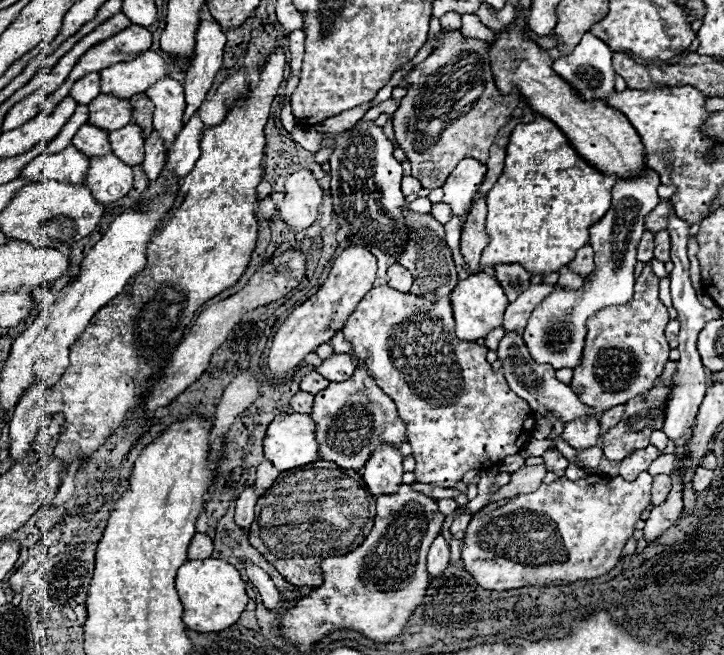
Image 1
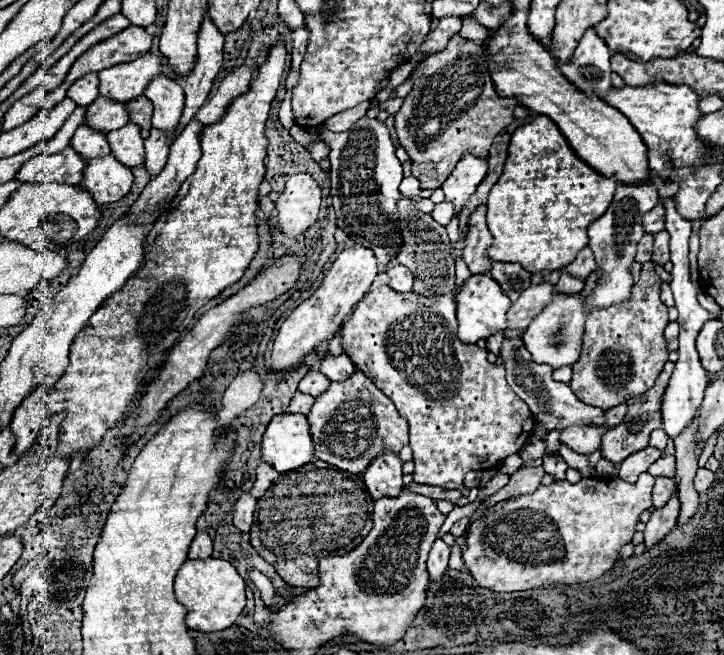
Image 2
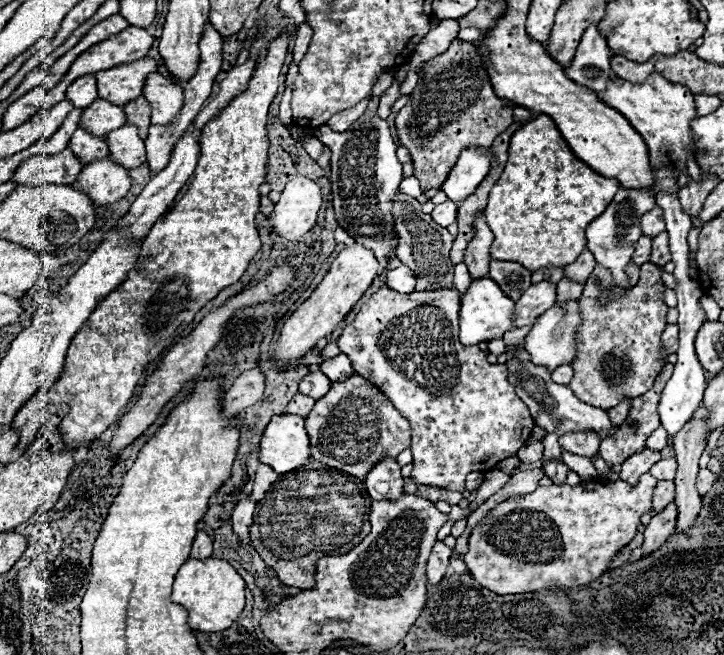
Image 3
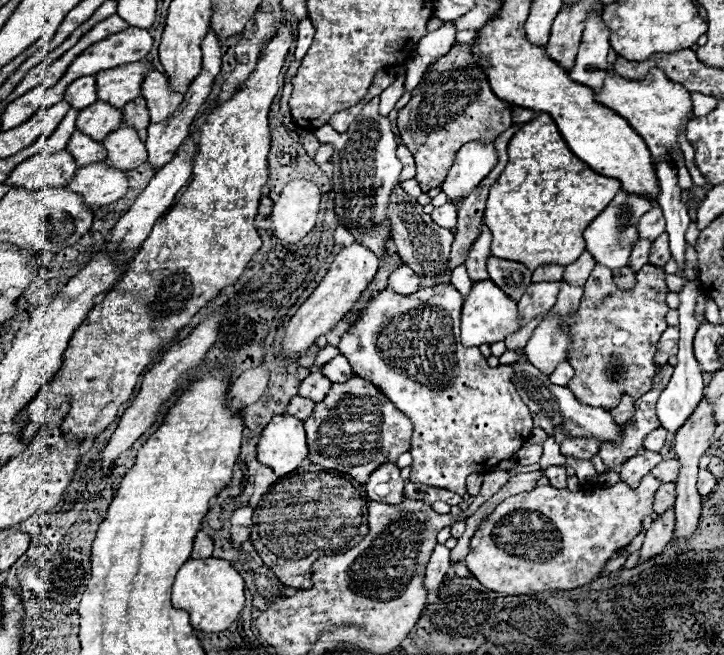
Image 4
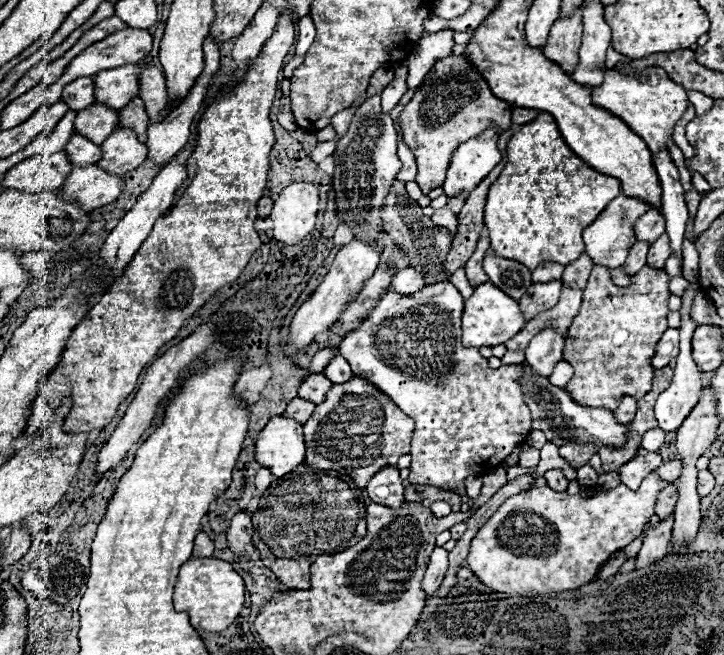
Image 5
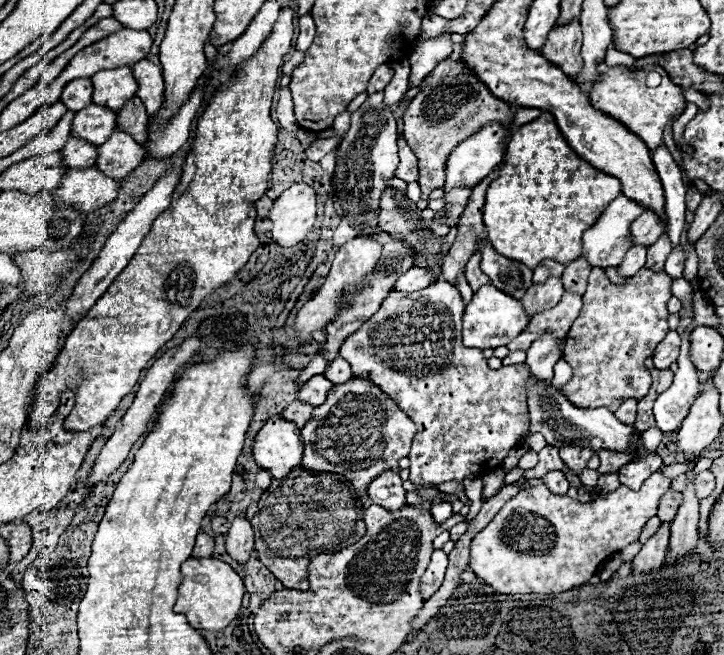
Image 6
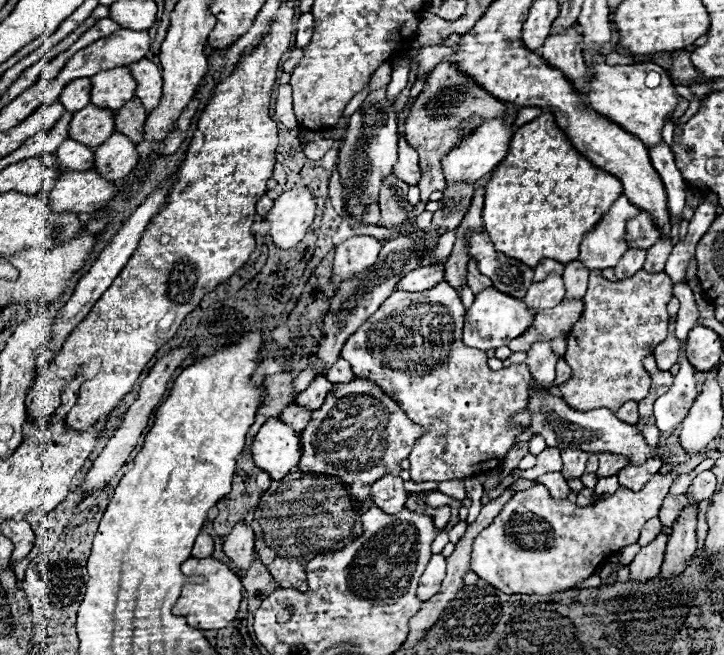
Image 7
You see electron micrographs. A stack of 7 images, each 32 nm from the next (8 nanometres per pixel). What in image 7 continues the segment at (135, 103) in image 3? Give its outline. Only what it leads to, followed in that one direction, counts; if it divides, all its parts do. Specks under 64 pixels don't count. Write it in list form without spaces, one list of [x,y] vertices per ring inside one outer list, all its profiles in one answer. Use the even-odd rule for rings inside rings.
[[[132,98],[116,112],[116,132],[122,132],[122,134],[130,136],[132,140],[140,142],[140,140],[144,140],[142,130],[144,130],[146,118],[148,118],[148,114],[146,114],[142,102]]]

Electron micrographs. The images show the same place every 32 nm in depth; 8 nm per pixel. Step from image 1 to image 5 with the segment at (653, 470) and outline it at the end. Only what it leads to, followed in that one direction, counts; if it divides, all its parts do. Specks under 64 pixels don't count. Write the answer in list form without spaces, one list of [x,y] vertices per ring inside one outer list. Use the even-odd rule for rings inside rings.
[[[670,460],[670,462],[662,462],[656,470],[654,470],[654,474],[658,474],[662,480],[666,480],[666,482],[674,482],[678,476],[680,476],[680,472],[682,472],[682,464],[678,462],[678,460]]]

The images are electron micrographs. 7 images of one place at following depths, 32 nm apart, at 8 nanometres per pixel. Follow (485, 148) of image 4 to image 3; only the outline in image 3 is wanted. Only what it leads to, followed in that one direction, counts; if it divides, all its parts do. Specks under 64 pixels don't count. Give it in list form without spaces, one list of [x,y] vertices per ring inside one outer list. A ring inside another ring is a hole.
[[[468,148],[460,154],[456,166],[448,174],[446,182],[442,184],[442,190],[446,192],[448,200],[452,200],[456,206],[460,206],[486,178],[490,172],[490,160],[492,152],[478,152],[474,148]]]

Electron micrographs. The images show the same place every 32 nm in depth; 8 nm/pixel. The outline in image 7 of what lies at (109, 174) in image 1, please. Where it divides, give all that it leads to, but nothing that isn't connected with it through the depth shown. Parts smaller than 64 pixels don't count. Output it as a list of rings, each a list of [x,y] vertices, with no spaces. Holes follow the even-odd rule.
[[[94,168],[66,172],[56,186],[46,192],[54,212],[96,212],[116,196],[116,184],[104,180]]]

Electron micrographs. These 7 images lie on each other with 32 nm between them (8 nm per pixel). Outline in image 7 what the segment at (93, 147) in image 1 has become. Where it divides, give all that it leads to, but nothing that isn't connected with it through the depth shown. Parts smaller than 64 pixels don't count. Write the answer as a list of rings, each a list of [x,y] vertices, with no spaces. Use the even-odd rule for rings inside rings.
[[[66,140],[58,150],[56,158],[60,162],[62,172],[68,170],[88,170],[94,166],[94,148],[84,146],[78,140]]]

